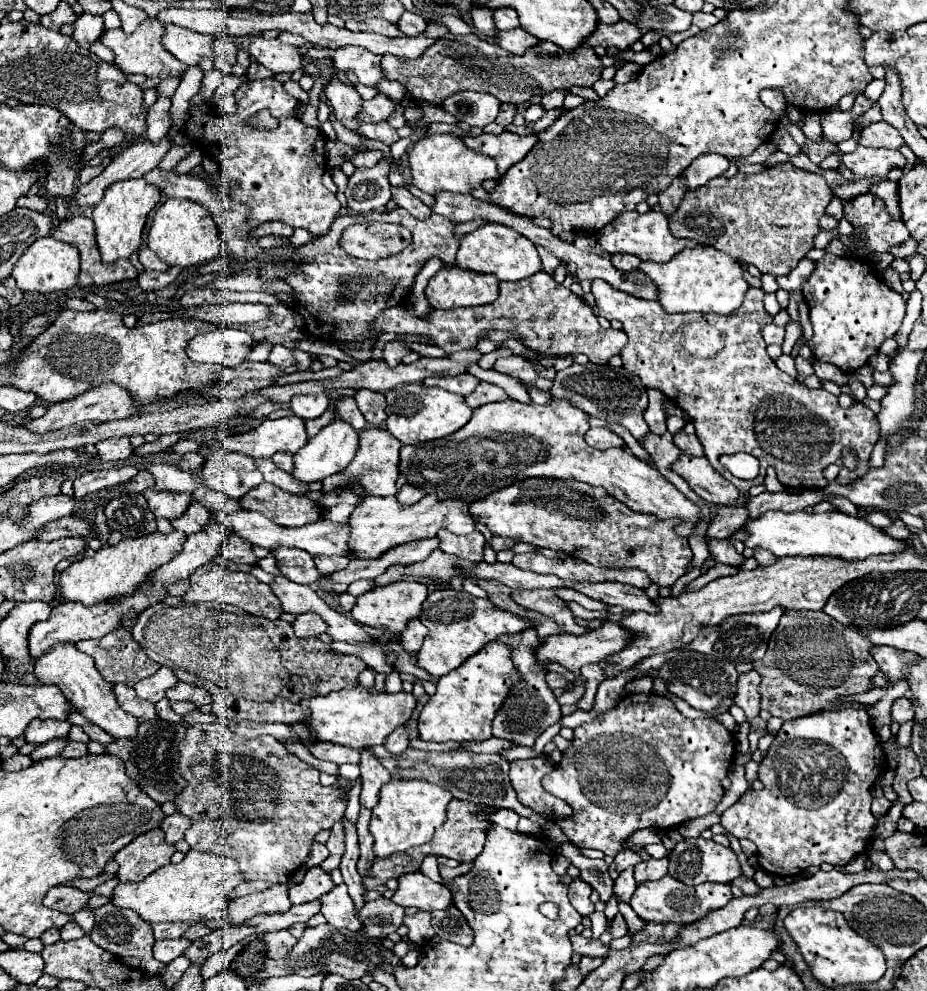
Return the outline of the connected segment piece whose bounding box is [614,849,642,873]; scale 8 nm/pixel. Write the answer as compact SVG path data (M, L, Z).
M628 849L628 851L624 851L624 853L618 853L618 855L616 855L616 859L614 859L618 873L622 873L622 871L624 871L624 869L628 869L628 867L638 865L638 861L642 861L642 859L640 859L640 857L638 857L638 853L634 853L632 849Z

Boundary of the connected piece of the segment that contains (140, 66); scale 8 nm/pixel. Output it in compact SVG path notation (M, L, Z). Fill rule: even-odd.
M146 19L130 35L126 35L122 29L110 29L104 31L104 37L100 41L116 53L116 67L120 67L124 73L142 73L146 77L160 77L160 79L168 79L168 77L182 79L188 65L180 63L170 51L164 49L162 37L164 37L164 25L158 19Z

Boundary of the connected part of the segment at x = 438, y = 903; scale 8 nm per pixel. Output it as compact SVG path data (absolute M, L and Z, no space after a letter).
M404 873L398 879L398 889L392 901L400 907L416 907L424 911L448 909L452 905L452 895L448 887L434 883L424 873Z

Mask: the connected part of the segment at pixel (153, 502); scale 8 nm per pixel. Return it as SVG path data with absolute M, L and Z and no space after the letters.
M146 489L144 497L156 519L160 517L176 519L188 509L192 501L188 493L170 493L170 491L158 491L158 489Z

